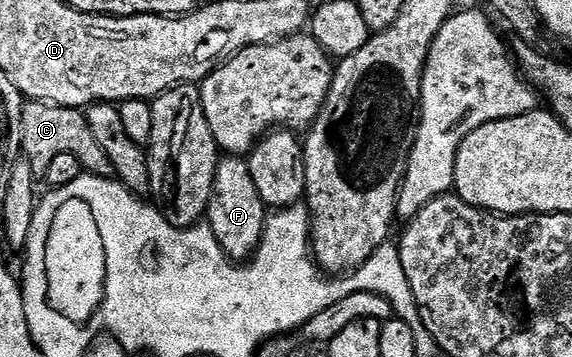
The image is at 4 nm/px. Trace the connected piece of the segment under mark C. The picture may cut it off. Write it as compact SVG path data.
M28 101L22 111L21 150L26 154L32 171L43 175L54 155L74 155L80 161L81 170L94 177L112 177L112 164L106 151L98 147L94 134L90 132L88 118L79 109L67 109L61 105L47 105L44 101Z

